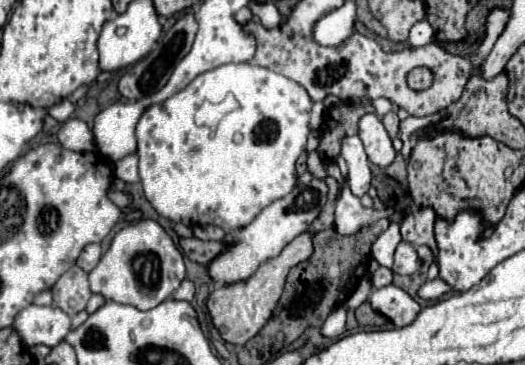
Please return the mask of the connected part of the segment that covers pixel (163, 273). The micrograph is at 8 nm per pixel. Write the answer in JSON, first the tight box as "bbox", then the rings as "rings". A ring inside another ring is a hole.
{"bbox":[89,219,185,311],"rings":[[[151,219],[125,225],[111,241],[111,247],[101,257],[99,265],[89,273],[93,293],[101,293],[105,299],[115,303],[133,305],[139,311],[149,311],[165,299],[171,299],[183,279],[185,263],[181,251],[163,227]]]}

